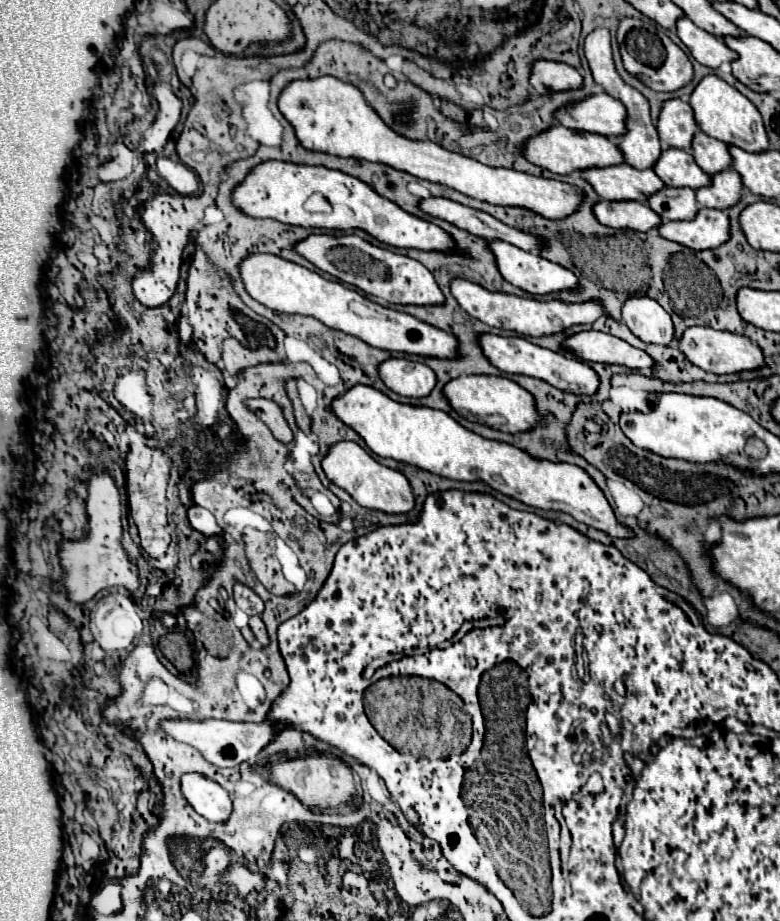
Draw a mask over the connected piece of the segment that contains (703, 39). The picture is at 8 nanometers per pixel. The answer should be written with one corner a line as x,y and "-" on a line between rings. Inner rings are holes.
679,17
677,21
677,37
687,45
691,55
701,63
711,69
719,67
721,63
729,63
737,57
735,51
731,51
723,39
717,39
715,35
703,31
697,27
689,17

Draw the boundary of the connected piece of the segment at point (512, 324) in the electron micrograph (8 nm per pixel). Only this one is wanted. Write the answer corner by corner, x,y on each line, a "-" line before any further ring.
461,277
451,281
451,293
457,299
457,303
475,319
507,329
507,331
517,331
519,335
529,335
529,337
539,337
539,335
551,335
559,333
571,325
579,323
593,323
597,321
605,311
599,299
591,299
585,303
565,303
559,299
549,299
549,301
539,301
539,299
527,299
527,297
517,297
509,293
491,293
489,289
483,289
481,285
475,285
471,281
463,281

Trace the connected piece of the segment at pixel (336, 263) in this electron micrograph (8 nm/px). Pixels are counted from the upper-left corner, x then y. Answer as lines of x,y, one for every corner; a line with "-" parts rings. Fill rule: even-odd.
309,235
293,245
293,249
311,261
317,269
337,277
343,283
349,283
369,295
381,297
393,305
437,305
443,303
443,293
435,283
435,277
415,259
393,253
389,249
371,245
369,241
357,235

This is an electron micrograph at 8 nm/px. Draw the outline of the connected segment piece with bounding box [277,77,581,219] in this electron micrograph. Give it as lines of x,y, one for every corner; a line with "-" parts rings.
337,77
289,81
281,91
277,105
283,117
291,123
297,141
311,151
385,163
419,179
457,189
469,197
495,205
525,207
549,219
563,219
565,215
573,213
581,199
581,191
569,183
535,177
529,173
515,173
515,169
491,169
489,165
471,161
471,157
447,151
433,141
409,141
397,135
375,115
357,87
339,81

